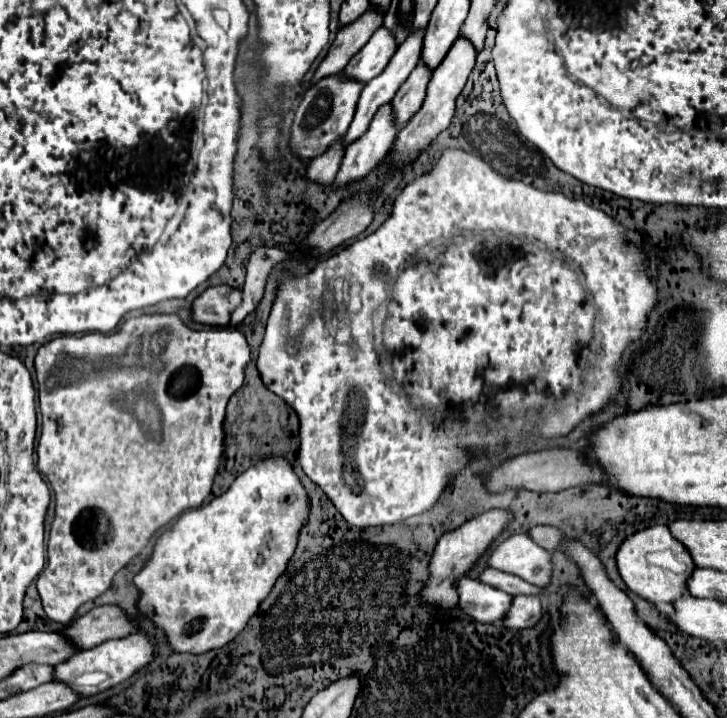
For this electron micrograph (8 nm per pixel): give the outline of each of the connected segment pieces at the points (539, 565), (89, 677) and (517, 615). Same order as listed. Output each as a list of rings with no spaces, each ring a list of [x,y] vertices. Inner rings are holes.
[[[513,534],[495,546],[487,566],[515,574],[533,586],[547,586],[551,578],[551,554],[537,546],[527,534]]]
[[[129,634],[119,640],[107,640],[91,650],[77,652],[75,656],[71,656],[69,660],[65,660],[61,664],[55,664],[53,682],[67,684],[77,696],[87,698],[87,696],[93,696],[97,692],[103,692],[103,690],[127,680],[133,672],[137,672],[137,668],[147,666],[153,660],[153,654],[155,654],[153,640],[143,634]]]
[[[513,596],[511,608],[505,614],[503,626],[509,630],[525,630],[541,620],[539,596]]]

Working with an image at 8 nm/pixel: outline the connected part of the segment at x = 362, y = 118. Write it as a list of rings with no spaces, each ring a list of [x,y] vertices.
[[[417,32],[417,36],[409,36],[409,40],[405,40],[405,44],[401,44],[401,48],[397,48],[397,52],[393,54],[393,58],[389,60],[387,68],[373,80],[369,80],[365,86],[363,86],[363,92],[359,96],[359,102],[357,102],[357,110],[355,110],[355,118],[349,126],[349,130],[343,134],[343,148],[347,148],[349,144],[357,142],[367,130],[369,130],[369,124],[375,116],[375,112],[383,106],[383,104],[389,104],[395,96],[395,92],[399,90],[399,86],[403,84],[403,80],[413,72],[413,68],[419,64],[419,58],[421,58],[421,44],[423,44],[423,32]]]

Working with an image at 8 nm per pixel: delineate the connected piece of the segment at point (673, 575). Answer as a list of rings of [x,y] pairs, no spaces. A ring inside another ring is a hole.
[[[649,526],[645,530],[631,534],[621,542],[615,560],[627,588],[649,602],[669,602],[669,600],[677,600],[677,596],[685,596],[687,594],[685,580],[689,572],[695,568],[693,560],[689,560],[687,548],[671,536],[667,526]],[[653,552],[656,552],[655,556],[647,558],[647,554]]]

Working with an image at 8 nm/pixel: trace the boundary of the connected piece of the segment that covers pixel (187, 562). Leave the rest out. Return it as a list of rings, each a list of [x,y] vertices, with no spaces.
[[[283,458],[257,462],[237,476],[225,494],[213,498],[203,508],[183,512],[177,522],[163,530],[163,534],[155,540],[151,556],[133,578],[139,588],[139,614],[147,616],[157,628],[163,630],[173,652],[203,654],[225,646],[245,628],[249,618],[255,616],[261,600],[267,598],[277,576],[285,572],[297,546],[297,532],[301,532],[301,524],[307,522],[305,512],[305,488],[301,486],[291,464]]]

